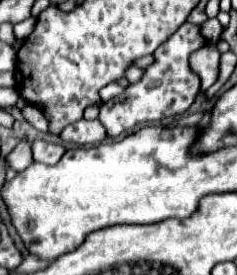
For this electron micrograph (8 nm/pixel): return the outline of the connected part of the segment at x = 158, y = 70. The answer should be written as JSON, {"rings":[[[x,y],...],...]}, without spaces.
{"rings":[[[184,23],[168,41],[164,41],[154,51],[154,63],[144,69],[140,81],[130,83],[120,95],[100,105],[98,121],[106,127],[108,135],[116,137],[138,123],[152,123],[184,113],[200,93],[200,77],[190,69],[190,55],[206,43],[208,41],[202,35],[202,27],[194,23]]]}

